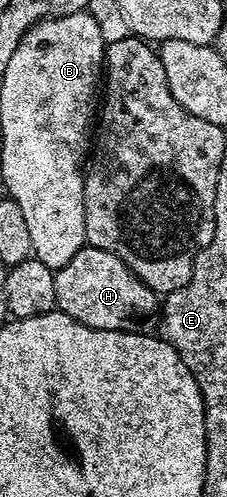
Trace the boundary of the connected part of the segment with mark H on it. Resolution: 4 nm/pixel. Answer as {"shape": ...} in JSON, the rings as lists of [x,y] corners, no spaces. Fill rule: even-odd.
{"shape":[[[87,244],[54,275],[57,312],[84,323],[84,327],[129,333],[137,330],[160,305],[159,294],[151,291],[116,255]]]}

